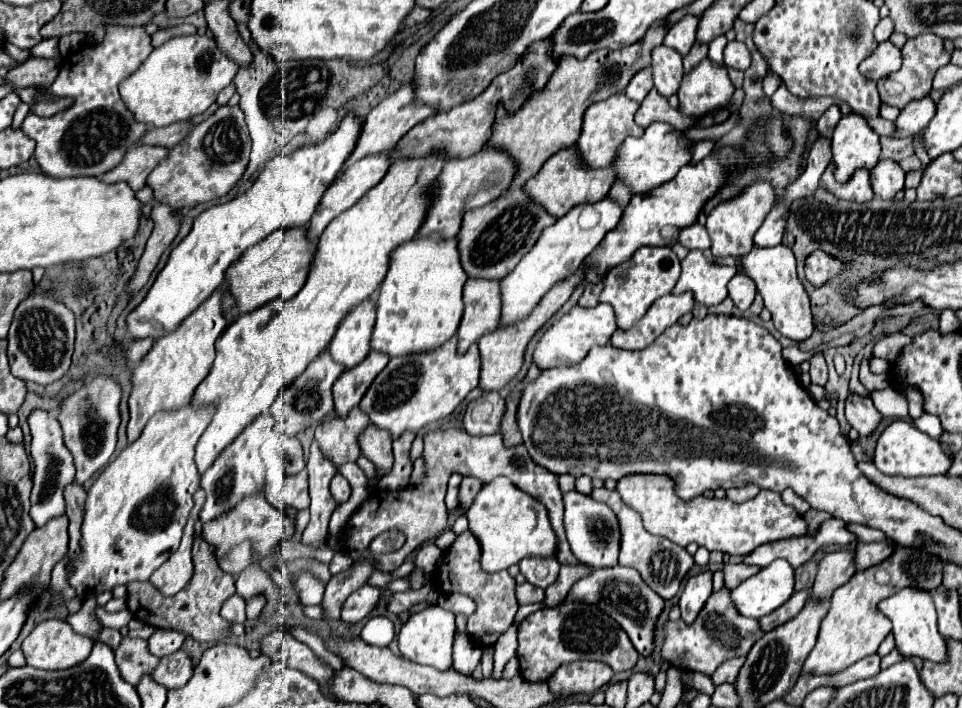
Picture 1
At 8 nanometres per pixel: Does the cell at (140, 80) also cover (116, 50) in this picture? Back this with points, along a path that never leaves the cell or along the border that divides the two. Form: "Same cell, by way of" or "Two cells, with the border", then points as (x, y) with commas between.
Two cells, with the border (149, 129), (145, 127), (145, 124), (137, 123), (131, 117), (125, 104), (121, 103), (119, 85), (142, 65), (142, 62), (148, 58), (153, 49)

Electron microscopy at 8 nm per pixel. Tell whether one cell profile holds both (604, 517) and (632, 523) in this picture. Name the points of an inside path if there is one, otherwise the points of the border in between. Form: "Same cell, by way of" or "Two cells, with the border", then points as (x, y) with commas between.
Two cells, with the border (591, 496), (594, 500), (610, 506), (618, 517), (621, 530), (619, 565)

